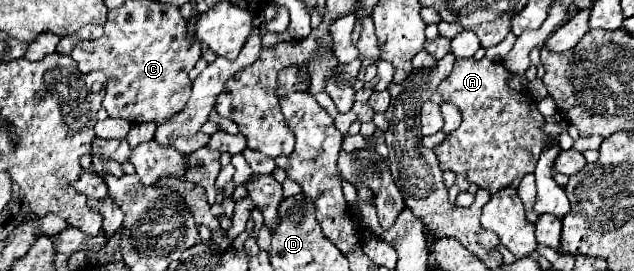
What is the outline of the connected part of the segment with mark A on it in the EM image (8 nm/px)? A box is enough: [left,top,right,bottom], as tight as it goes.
[435,60,557,194]

